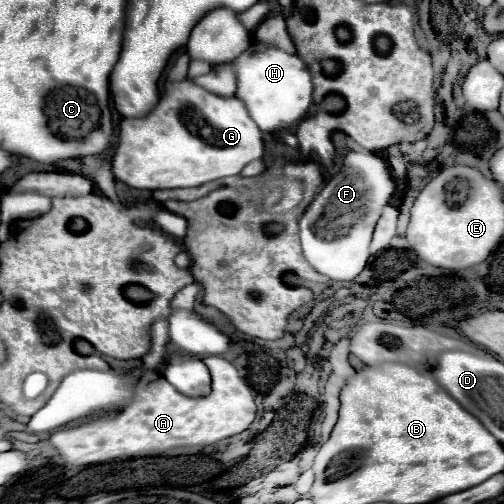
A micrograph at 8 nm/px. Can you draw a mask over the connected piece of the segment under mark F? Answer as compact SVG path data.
M356 151L348 153L344 161L346 163L342 165L342 169L324 185L324 189L316 195L316 199L310 203L304 217L300 219L300 241L302 241L302 251L304 251L306 261L318 273L330 277L332 281L352 281L366 267L366 263L370 259L368 245L372 239L372 231L382 213L382 207L388 205L388 201L396 189L386 161L382 161L374 155L356 153Z

